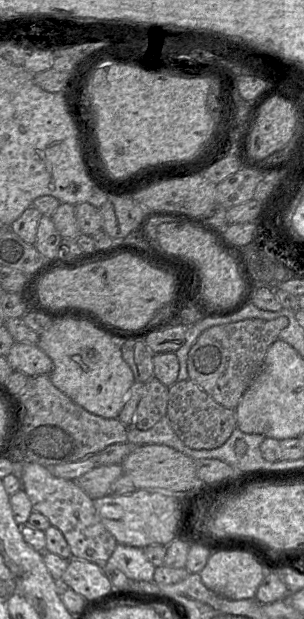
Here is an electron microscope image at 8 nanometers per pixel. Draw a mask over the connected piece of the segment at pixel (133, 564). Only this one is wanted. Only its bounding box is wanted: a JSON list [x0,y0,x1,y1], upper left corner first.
[107,544,156,581]

